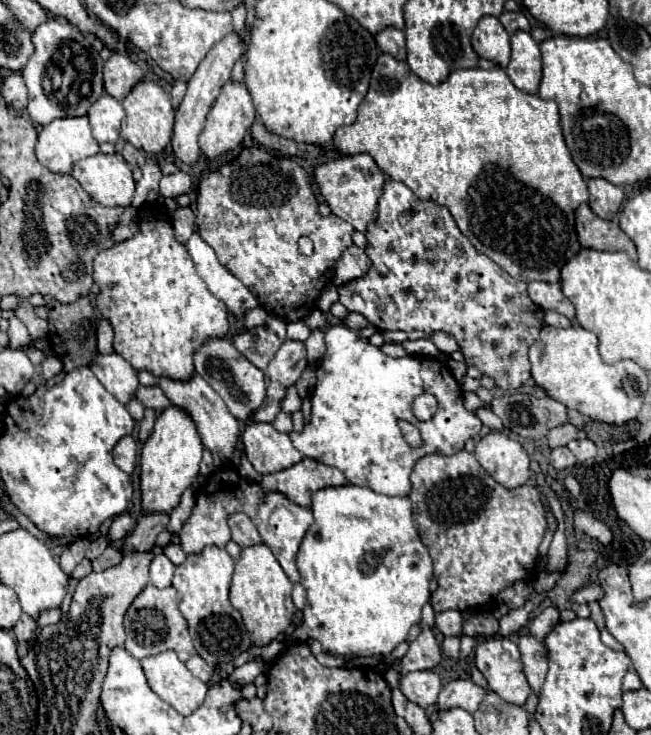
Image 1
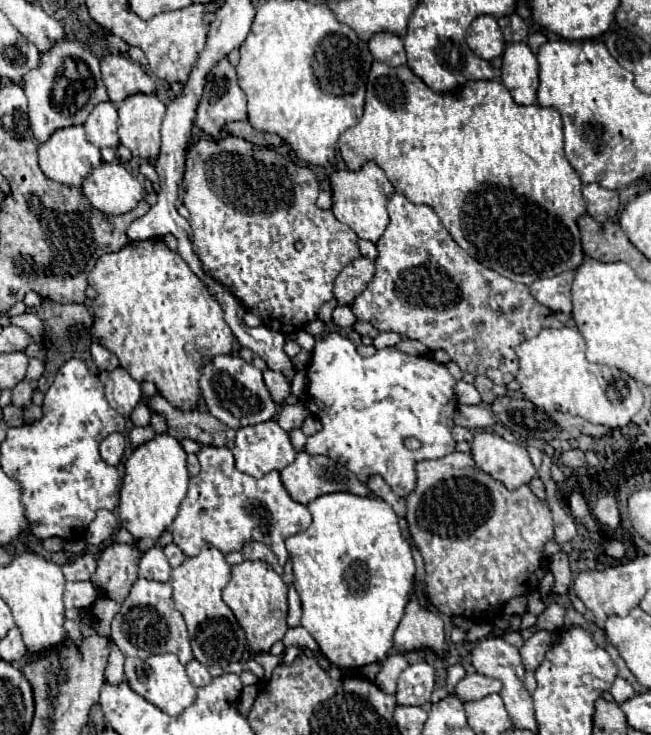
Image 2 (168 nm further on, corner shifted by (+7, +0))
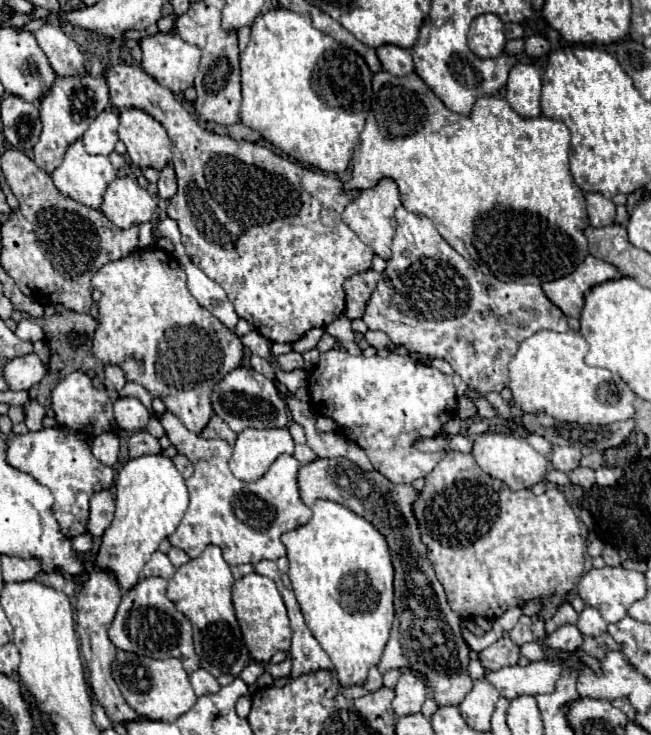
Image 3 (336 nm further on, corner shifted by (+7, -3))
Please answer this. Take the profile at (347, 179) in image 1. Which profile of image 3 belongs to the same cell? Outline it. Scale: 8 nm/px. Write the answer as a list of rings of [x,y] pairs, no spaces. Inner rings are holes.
[[[382,178],[378,182],[376,188],[370,188],[370,190],[362,190],[358,200],[350,202],[342,214],[342,220],[358,234],[358,238],[372,248],[374,254],[382,256],[384,260],[388,260],[388,256],[392,256],[390,252],[390,244],[392,244],[392,238],[394,238],[394,232],[396,232],[396,208],[400,206],[400,192],[398,192],[398,186],[392,178]]]

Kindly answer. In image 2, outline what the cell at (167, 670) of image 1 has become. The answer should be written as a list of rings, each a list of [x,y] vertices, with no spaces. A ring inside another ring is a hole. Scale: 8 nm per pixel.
[[[164,653],[164,655],[152,655],[148,659],[136,659],[136,657],[126,657],[126,665],[124,665],[124,675],[126,681],[130,683],[130,687],[142,695],[146,701],[154,703],[156,707],[160,707],[162,711],[166,711],[168,715],[178,715],[184,709],[188,709],[194,699],[196,699],[196,687],[192,685],[192,681],[186,675],[184,665],[178,661],[176,655],[172,653]]]

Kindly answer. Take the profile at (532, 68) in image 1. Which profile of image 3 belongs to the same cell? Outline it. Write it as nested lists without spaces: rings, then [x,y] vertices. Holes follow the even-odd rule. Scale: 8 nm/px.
[[[516,64],[510,70],[506,100],[514,112],[522,118],[536,118],[542,114],[540,110],[540,88],[542,74],[532,64]]]

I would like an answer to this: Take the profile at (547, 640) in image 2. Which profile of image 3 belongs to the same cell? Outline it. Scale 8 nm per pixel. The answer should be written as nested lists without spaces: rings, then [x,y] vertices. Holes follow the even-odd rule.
[[[560,626],[556,632],[546,636],[546,642],[552,648],[560,648],[560,650],[574,654],[582,648],[582,634],[576,626]]]

